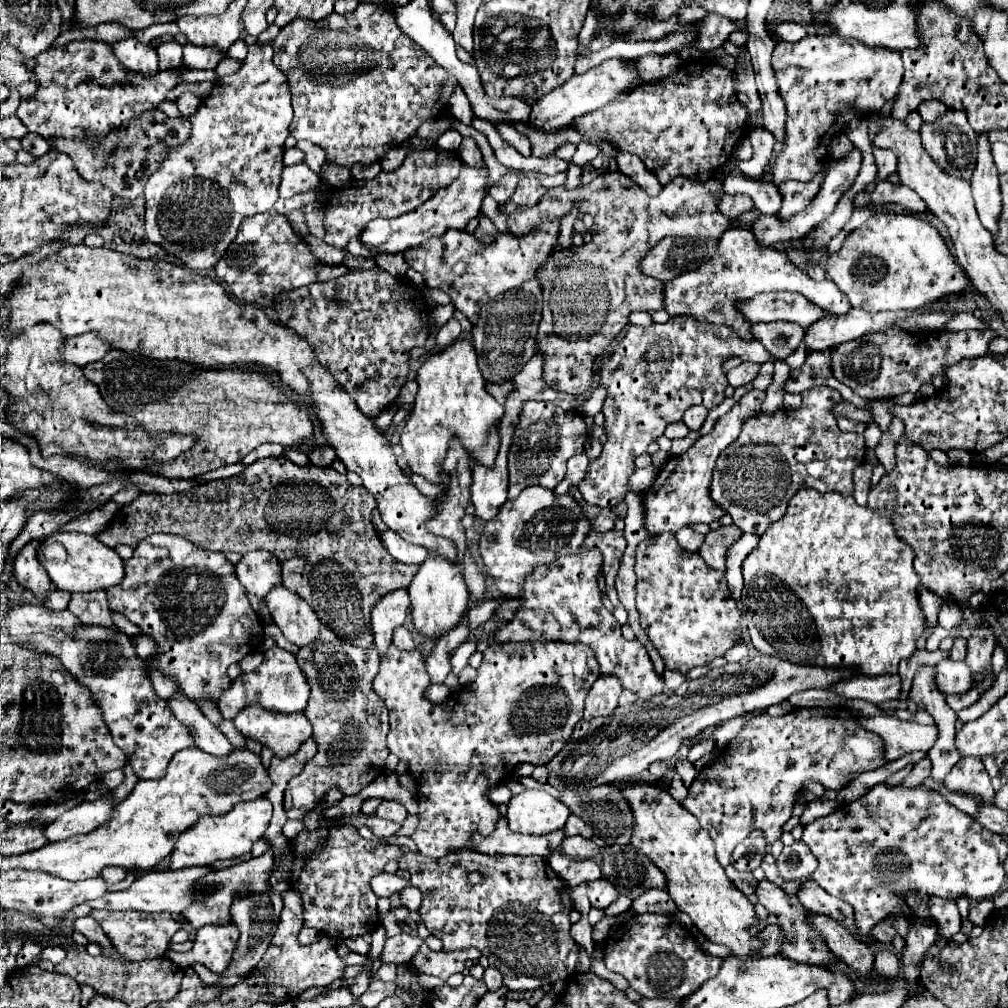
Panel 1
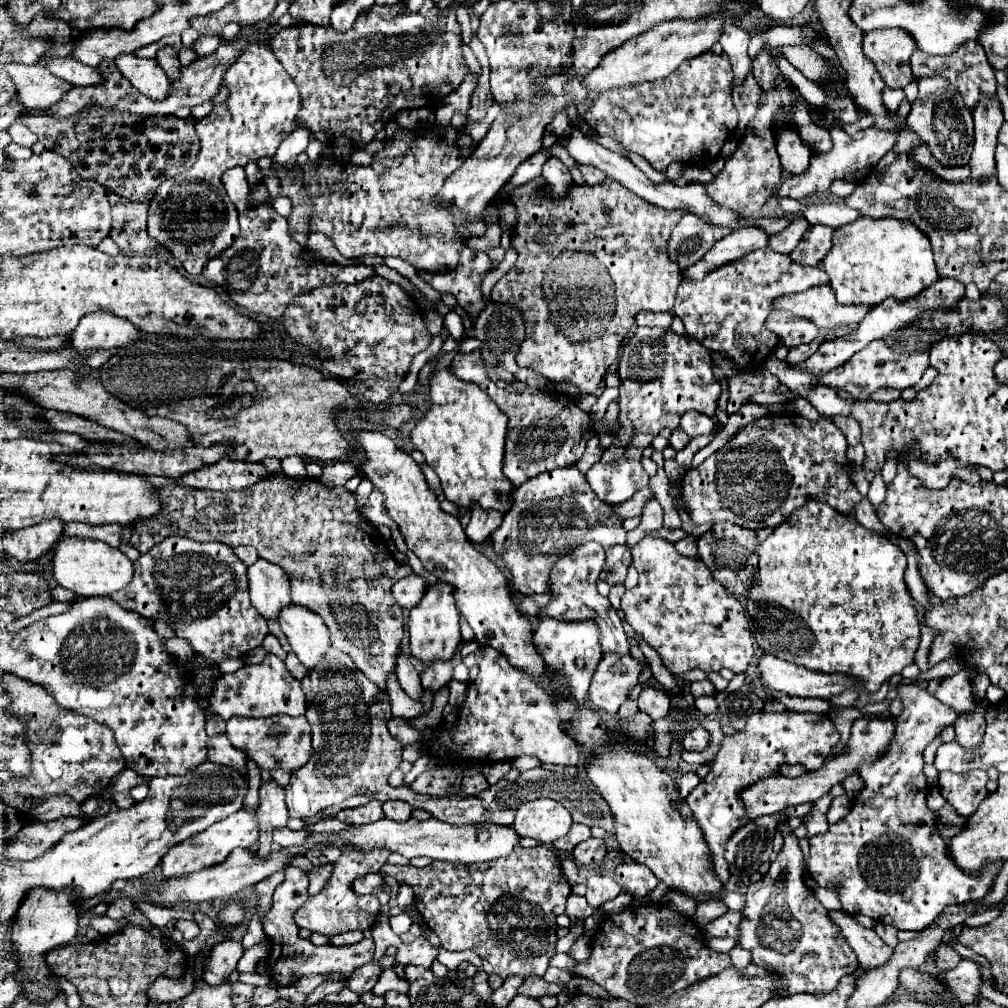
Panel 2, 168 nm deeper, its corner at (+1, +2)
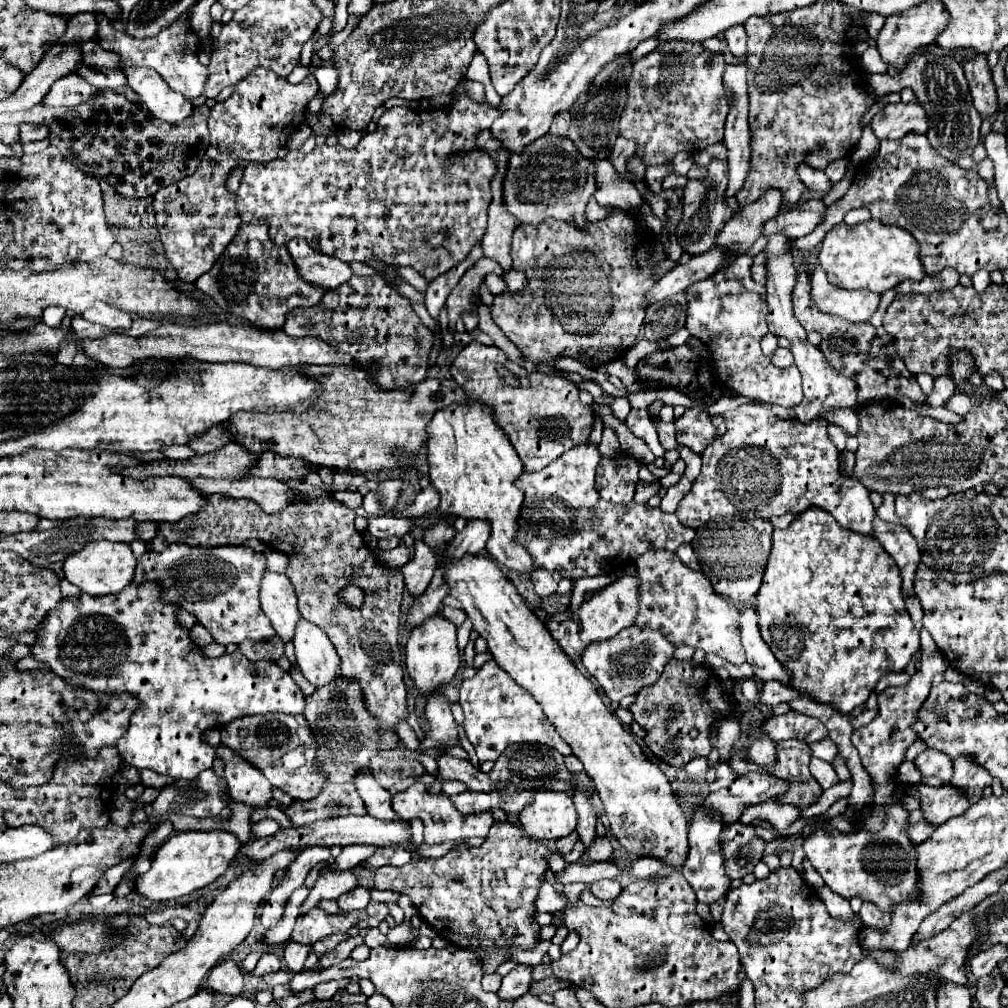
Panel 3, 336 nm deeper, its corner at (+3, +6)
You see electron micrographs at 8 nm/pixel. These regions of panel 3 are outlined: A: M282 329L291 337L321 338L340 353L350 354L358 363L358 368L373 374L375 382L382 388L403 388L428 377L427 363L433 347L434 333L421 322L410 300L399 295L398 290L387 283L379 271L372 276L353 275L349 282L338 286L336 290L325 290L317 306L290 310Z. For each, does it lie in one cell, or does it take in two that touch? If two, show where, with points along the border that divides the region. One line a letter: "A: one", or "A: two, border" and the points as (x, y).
A: one

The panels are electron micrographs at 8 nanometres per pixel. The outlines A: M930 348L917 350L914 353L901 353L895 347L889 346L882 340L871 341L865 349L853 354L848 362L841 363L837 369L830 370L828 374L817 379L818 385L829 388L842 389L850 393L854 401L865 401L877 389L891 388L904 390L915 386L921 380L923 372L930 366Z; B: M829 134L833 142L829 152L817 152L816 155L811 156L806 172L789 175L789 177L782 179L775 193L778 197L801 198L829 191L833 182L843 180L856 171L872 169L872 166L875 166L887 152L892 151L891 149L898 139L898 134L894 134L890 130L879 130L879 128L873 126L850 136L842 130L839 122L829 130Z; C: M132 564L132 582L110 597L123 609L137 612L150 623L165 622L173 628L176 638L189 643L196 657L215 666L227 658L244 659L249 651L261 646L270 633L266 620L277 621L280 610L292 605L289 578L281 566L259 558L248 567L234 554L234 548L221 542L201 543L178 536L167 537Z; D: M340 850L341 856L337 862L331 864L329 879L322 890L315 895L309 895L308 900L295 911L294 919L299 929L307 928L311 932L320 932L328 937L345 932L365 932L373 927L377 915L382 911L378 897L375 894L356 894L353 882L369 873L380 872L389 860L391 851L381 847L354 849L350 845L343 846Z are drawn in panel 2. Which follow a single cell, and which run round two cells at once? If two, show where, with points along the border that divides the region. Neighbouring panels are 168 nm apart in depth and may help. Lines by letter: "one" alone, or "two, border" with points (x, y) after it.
A: one
B: one
C: two, border (248, 567), (245, 574), (250, 602), (266, 619)
D: one

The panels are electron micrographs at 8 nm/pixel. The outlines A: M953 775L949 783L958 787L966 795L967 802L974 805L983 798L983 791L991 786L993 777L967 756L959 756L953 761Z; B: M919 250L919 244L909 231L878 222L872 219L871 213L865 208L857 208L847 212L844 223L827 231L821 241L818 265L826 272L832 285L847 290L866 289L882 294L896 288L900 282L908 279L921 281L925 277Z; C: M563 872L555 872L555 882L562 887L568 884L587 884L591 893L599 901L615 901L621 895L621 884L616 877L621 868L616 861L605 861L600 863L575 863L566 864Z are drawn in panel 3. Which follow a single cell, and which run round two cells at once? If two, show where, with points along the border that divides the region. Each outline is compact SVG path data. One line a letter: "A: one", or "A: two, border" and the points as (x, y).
A: one
B: two, border (872, 219), (853, 224), (843, 223)
C: two, border (615, 879), (599, 879), (590, 887)

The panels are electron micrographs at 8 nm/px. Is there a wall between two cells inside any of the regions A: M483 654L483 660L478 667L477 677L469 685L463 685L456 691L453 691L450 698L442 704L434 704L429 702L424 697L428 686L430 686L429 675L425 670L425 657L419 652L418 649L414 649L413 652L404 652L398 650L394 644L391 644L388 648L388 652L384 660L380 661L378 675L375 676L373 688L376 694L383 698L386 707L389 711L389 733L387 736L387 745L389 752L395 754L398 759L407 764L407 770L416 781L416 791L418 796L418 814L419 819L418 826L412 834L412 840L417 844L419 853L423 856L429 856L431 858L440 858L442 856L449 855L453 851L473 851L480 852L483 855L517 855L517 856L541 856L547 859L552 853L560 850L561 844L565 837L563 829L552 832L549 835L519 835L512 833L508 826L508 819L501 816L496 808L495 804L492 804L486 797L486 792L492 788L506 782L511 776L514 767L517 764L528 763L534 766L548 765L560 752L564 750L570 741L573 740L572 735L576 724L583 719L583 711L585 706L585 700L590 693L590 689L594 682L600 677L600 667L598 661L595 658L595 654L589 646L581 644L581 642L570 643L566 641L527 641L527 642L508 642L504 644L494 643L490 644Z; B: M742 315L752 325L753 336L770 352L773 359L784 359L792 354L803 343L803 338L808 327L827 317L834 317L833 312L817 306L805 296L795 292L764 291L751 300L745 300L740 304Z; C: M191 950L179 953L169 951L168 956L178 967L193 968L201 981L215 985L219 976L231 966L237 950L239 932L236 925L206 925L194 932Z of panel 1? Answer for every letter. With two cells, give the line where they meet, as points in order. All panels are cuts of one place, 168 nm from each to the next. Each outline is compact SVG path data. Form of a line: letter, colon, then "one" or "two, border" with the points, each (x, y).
A: two, border (500, 814), (490, 833), (475, 832), (469, 838), (468, 843), (459, 849)
B: two, border (752, 325), (755, 322), (784, 320), (798, 323), (806, 329)
C: two, border (189, 966), (195, 961), (202, 963), (219, 975)

